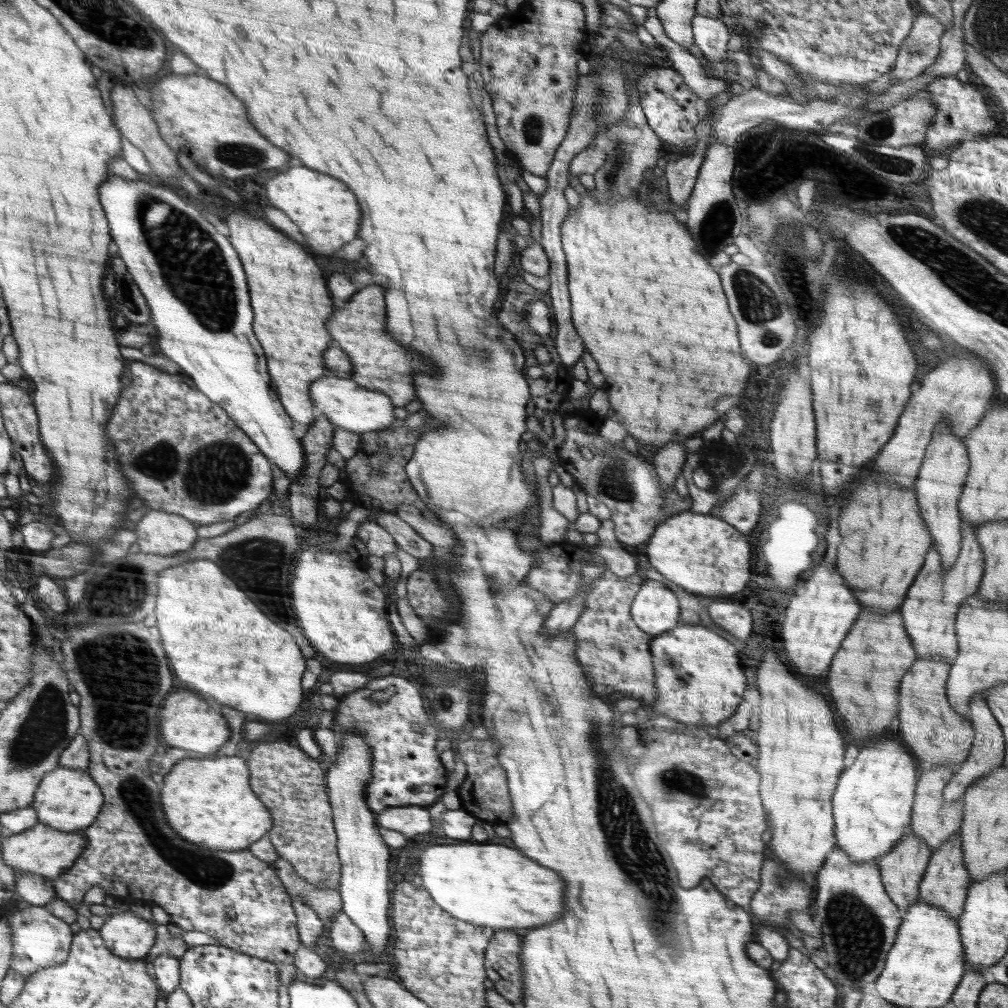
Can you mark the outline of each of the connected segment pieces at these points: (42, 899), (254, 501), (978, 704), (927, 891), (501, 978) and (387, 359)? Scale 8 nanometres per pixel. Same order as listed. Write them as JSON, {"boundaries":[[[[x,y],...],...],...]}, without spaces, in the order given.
{"boundaries":[[[[22,872],[17,877],[16,893],[26,902],[34,906],[46,906],[57,898],[53,886],[53,879],[48,879],[31,872]]],[[[130,361],[129,367],[130,372],[132,372],[132,381],[126,388],[122,388],[121,398],[118,400],[118,408],[114,408],[114,414],[110,416],[110,428],[106,428],[106,432],[110,432],[111,441],[116,444],[120,468],[122,468],[122,472],[126,472],[126,476],[130,480],[130,488],[135,494],[134,497],[144,500],[147,510],[160,510],[179,514],[189,521],[205,525],[235,520],[242,512],[252,511],[260,507],[263,502],[266,502],[268,496],[273,492],[273,478],[276,476],[274,465],[261,452],[261,449],[254,444],[253,439],[244,429],[238,426],[236,421],[228,415],[225,409],[218,405],[216,401],[210,400],[205,393],[198,389],[197,385],[193,384],[193,380],[186,373],[169,374],[141,361]]],[[[986,693],[977,694],[969,704],[969,713],[971,725],[974,729],[974,741],[972,742],[972,749],[969,751],[966,761],[961,766],[958,766],[958,772],[955,772],[950,779],[950,782],[944,787],[943,797],[945,804],[954,802],[963,796],[966,789],[974,782],[987,777],[987,774],[991,774],[997,768],[1003,766],[1003,760],[1005,756],[1005,741],[1003,737],[1002,729],[998,724],[996,718],[992,714],[992,711],[986,704]]],[[[959,834],[951,836],[938,850],[934,850],[930,857],[923,879],[919,884],[919,898],[932,906],[945,910],[956,922],[966,900],[966,892],[971,884],[967,873],[962,852],[962,839]]],[[[499,929],[485,952],[489,985],[511,1003],[520,1002],[523,994],[520,946],[520,936],[513,929]]],[[[366,286],[356,292],[356,296],[348,304],[334,312],[334,316],[326,322],[330,334],[336,338],[338,346],[351,358],[353,373],[351,379],[364,388],[386,393],[393,401],[393,407],[406,407],[416,399],[416,386],[412,374],[430,372],[430,362],[422,360],[414,352],[406,352],[404,346],[394,342],[386,334],[386,308],[384,308],[384,288]]]]}

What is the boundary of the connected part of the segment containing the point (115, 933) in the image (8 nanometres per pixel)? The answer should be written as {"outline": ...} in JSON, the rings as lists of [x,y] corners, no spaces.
{"outline":[[[130,910],[114,911],[98,931],[110,951],[128,960],[145,958],[156,938],[154,926]]]}

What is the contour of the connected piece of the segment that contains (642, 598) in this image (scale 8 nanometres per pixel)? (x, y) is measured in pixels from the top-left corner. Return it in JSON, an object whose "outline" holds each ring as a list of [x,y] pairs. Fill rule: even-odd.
{"outline":[[[644,578],[632,601],[630,615],[640,630],[654,638],[676,627],[680,606],[670,588],[656,580]]]}

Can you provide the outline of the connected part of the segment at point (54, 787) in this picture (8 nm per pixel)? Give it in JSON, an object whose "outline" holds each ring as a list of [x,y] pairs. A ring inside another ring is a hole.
{"outline":[[[59,765],[41,780],[31,807],[36,811],[37,822],[64,832],[74,832],[88,828],[101,814],[104,804],[105,795],[90,773]]]}

